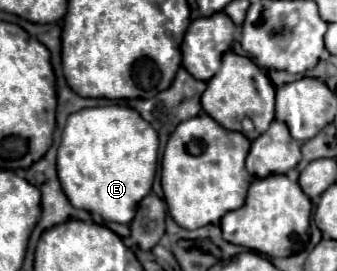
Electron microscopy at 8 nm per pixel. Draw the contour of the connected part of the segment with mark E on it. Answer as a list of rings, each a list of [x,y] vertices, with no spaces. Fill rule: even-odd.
[[[107,105],[69,115],[57,151],[57,173],[77,209],[95,211],[105,221],[129,225],[139,201],[151,191],[157,171],[157,133],[129,106]]]

